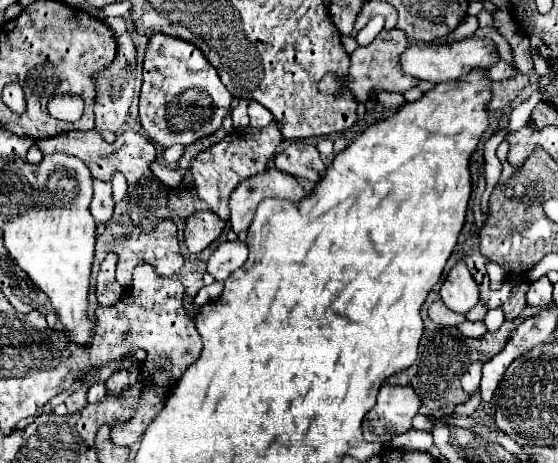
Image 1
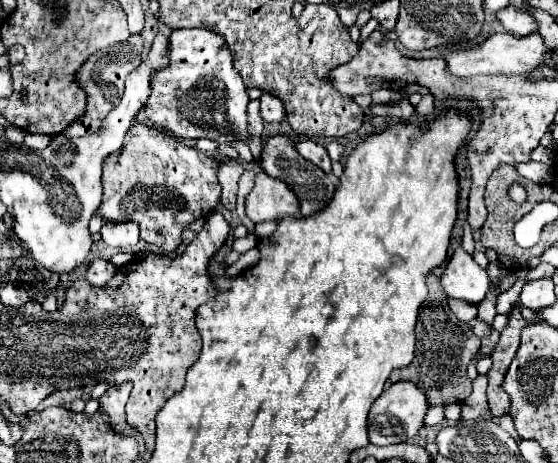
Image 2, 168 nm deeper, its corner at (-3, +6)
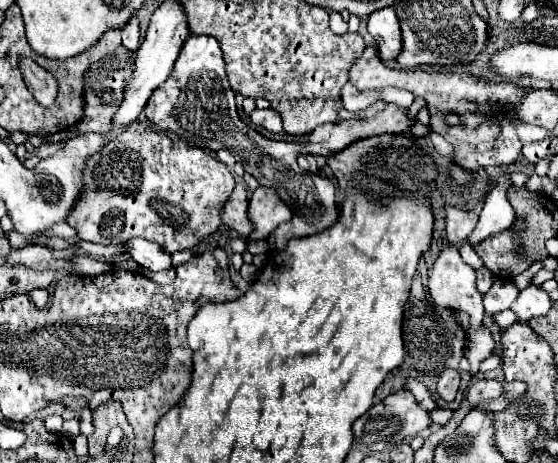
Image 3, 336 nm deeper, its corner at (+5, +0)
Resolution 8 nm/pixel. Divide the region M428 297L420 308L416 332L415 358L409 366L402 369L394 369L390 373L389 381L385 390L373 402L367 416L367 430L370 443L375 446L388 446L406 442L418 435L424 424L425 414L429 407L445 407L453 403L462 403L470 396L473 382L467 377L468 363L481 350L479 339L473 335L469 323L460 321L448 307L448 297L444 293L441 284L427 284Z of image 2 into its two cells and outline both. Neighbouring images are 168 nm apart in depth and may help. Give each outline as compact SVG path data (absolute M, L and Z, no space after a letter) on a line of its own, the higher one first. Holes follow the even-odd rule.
M427 284L428 297L420 308L416 332L415 358L409 366L394 369L388 383L410 381L427 398L429 407L445 407L462 403L470 396L473 382L467 377L468 363L481 350L479 339L473 335L469 323L460 321L448 307L448 297L441 284Z
M413 382L388 383L382 394L373 402L367 416L370 443L375 446L388 446L410 440L425 426L423 420L428 408L426 396Z

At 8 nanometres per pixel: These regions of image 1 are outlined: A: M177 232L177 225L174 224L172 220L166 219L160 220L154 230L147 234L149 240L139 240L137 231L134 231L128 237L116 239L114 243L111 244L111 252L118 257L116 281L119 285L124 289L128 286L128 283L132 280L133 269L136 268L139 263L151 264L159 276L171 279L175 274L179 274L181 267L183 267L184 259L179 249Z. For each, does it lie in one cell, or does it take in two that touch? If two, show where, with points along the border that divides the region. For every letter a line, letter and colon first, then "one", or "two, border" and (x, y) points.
A: one

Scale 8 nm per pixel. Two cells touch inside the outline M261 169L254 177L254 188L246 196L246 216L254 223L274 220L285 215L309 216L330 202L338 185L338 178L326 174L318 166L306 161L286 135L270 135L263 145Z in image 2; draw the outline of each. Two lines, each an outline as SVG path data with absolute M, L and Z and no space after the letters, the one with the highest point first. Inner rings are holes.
M283 134L270 135L266 138L260 164L263 173L278 178L278 181L284 181L296 193L301 207L300 214L303 216L309 216L313 212L324 208L330 202L330 199L332 199L338 185L338 178L331 174L326 174L318 166L302 158L298 151L296 151L295 143Z
M263 169L255 174L254 188L245 200L246 216L254 223L300 214L296 193L284 181L263 173Z

